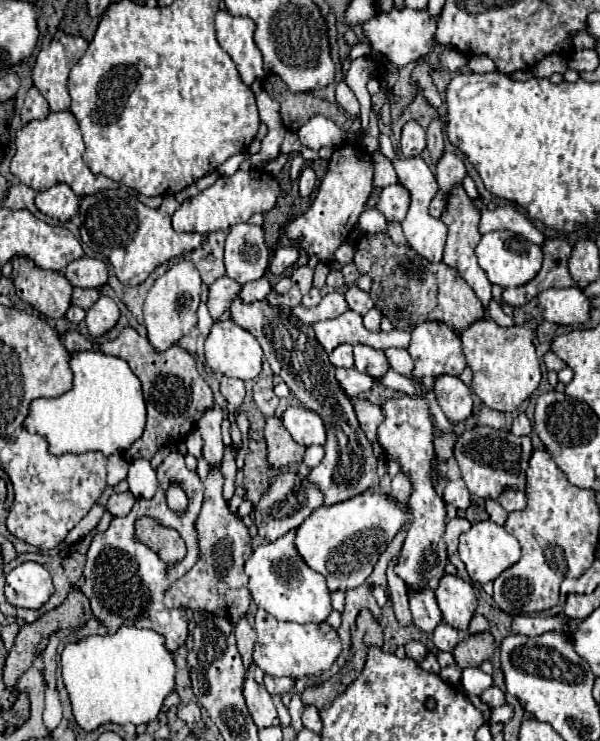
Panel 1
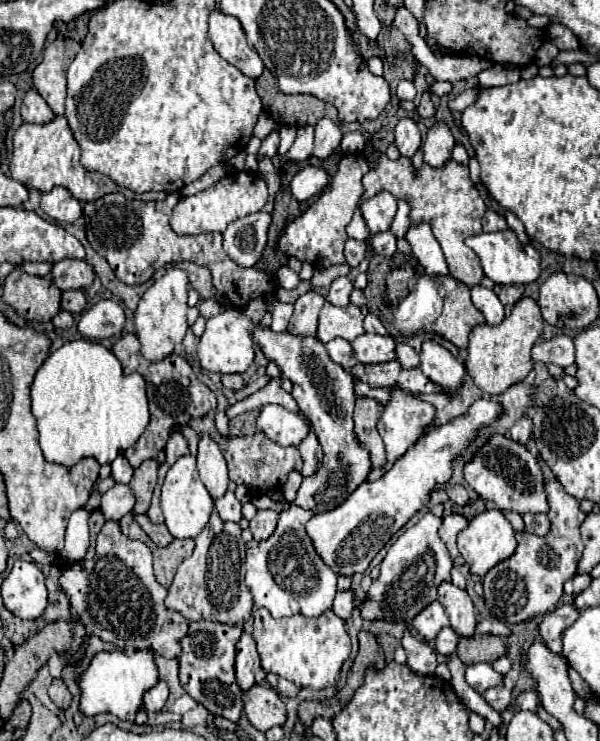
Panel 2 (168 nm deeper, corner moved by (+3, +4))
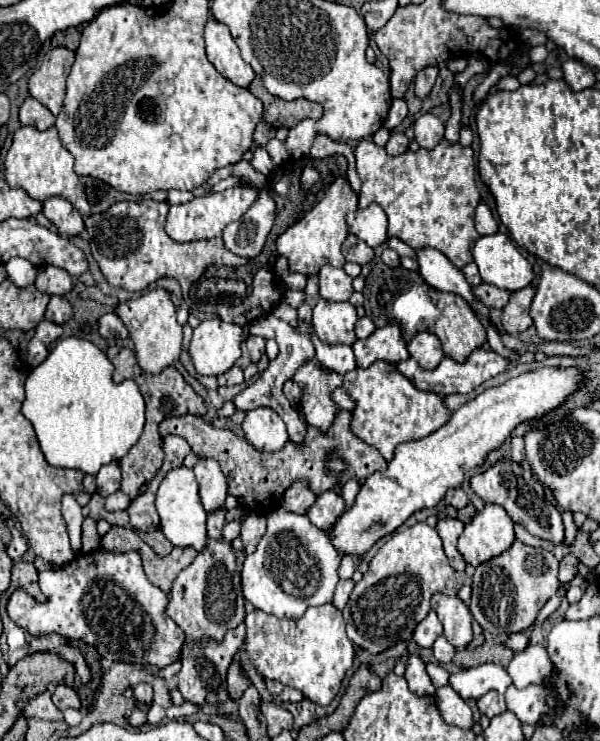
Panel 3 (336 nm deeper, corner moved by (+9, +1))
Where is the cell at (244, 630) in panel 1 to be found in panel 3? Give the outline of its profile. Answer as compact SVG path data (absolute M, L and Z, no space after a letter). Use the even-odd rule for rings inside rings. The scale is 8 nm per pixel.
M233 662L229 666L229 672L227 672L227 692L229 692L229 698L239 700L241 694L245 692L245 682L249 682L249 680L241 676L241 668Z

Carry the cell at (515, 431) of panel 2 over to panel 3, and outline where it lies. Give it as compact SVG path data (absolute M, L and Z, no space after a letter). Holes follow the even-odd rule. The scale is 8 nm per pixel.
M515 436L511 440L511 460L517 464L521 464L525 460L525 446L523 446L523 438L519 438L519 436Z

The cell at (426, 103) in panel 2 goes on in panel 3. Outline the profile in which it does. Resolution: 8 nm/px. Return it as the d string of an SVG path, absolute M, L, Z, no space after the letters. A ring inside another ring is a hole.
M425 66L423 70L419 70L417 78L415 78L415 94L419 98L425 98L431 92L437 76L439 76L439 68L437 66Z

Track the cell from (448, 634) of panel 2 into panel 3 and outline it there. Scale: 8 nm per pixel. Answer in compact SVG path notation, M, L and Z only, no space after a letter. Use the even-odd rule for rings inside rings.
M439 636L439 638L435 640L435 644L433 644L433 654L435 654L437 662L441 662L441 664L451 662L453 656L455 656L455 646L449 644L445 636Z

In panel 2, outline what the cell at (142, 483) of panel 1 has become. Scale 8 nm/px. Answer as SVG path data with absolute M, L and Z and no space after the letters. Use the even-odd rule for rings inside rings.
M119 455L113 463L111 463L111 477L117 481L117 483L129 483L131 479L133 479L133 473L135 473L135 469L129 465L129 461L123 457L123 455Z

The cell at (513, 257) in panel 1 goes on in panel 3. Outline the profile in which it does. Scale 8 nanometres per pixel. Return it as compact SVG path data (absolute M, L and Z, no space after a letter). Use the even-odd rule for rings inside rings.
M501 232L481 236L473 246L473 258L483 282L509 292L529 286L535 278L529 260L517 250L513 240Z

